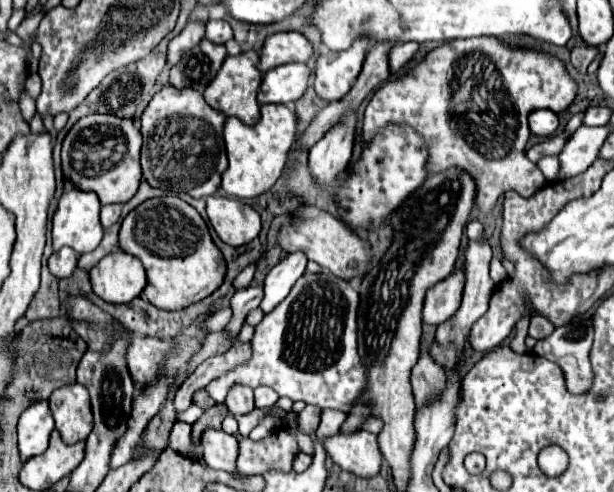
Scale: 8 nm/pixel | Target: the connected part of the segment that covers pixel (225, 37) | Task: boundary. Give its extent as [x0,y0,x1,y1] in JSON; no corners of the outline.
[206,20,232,44]

